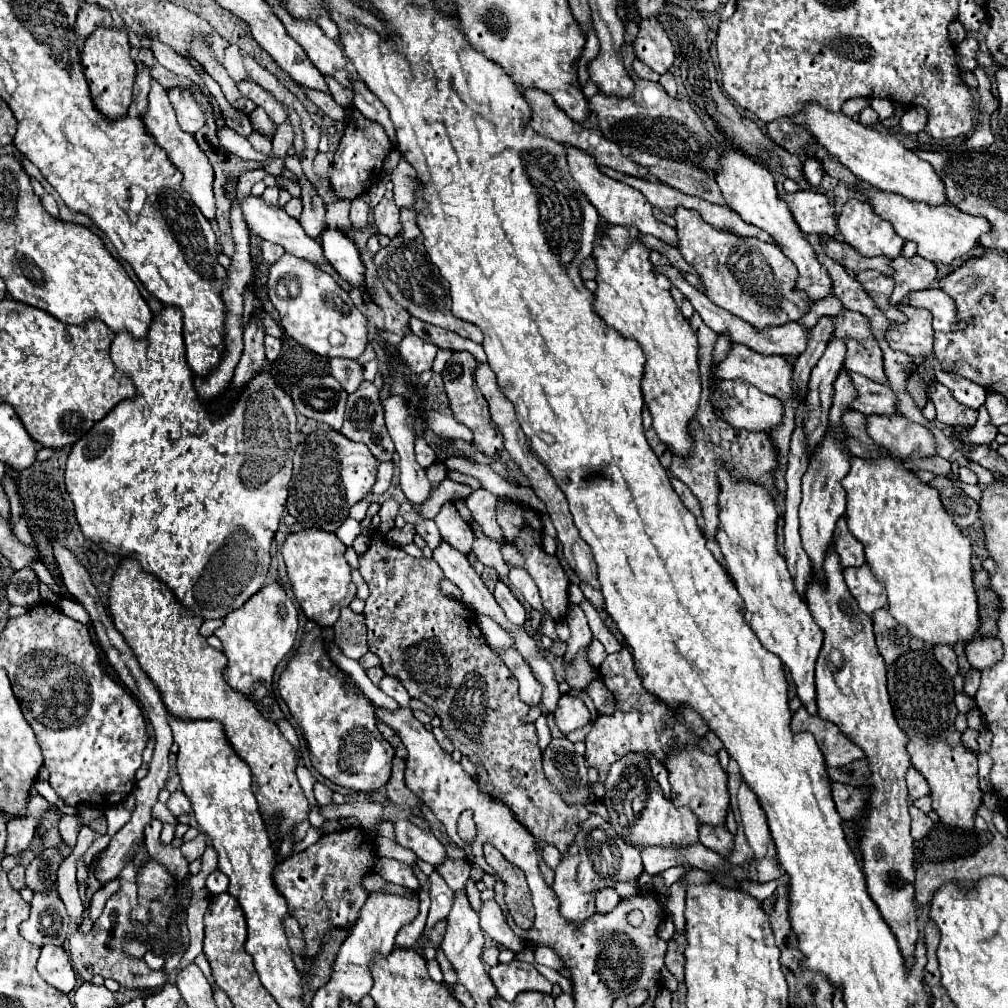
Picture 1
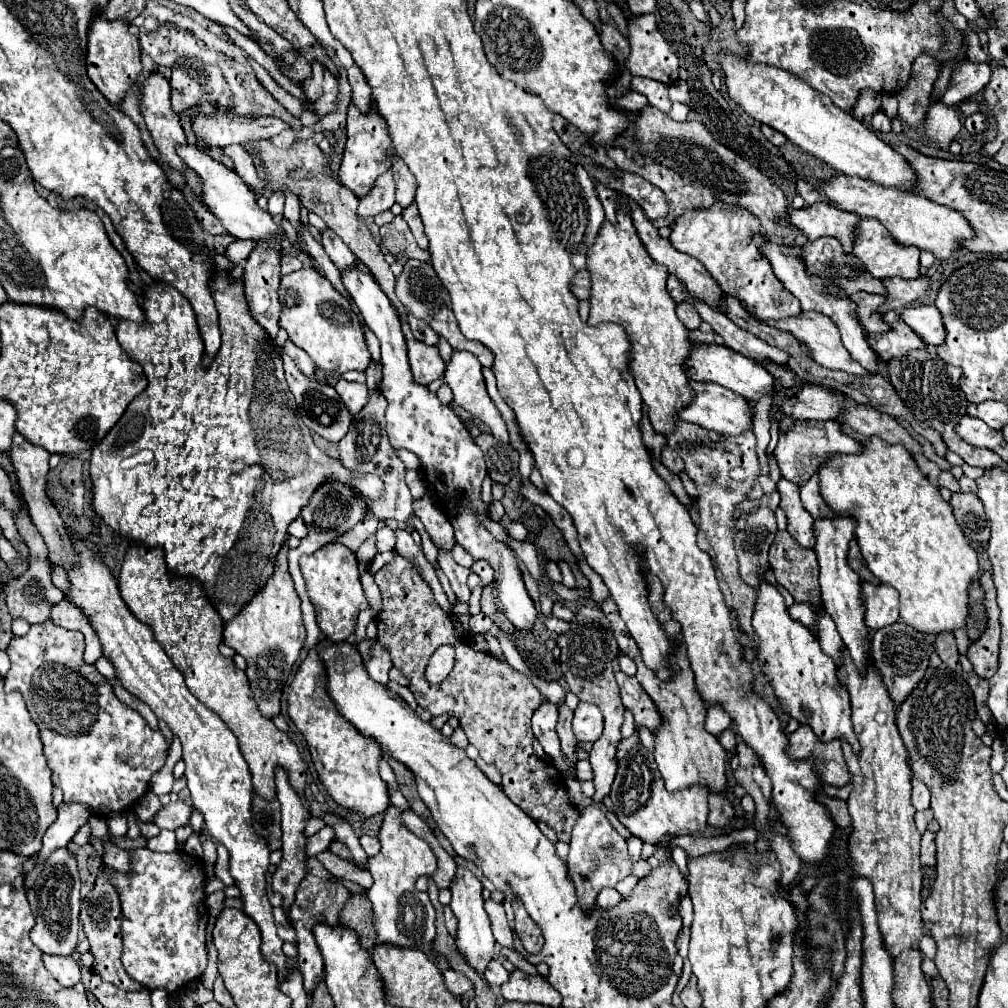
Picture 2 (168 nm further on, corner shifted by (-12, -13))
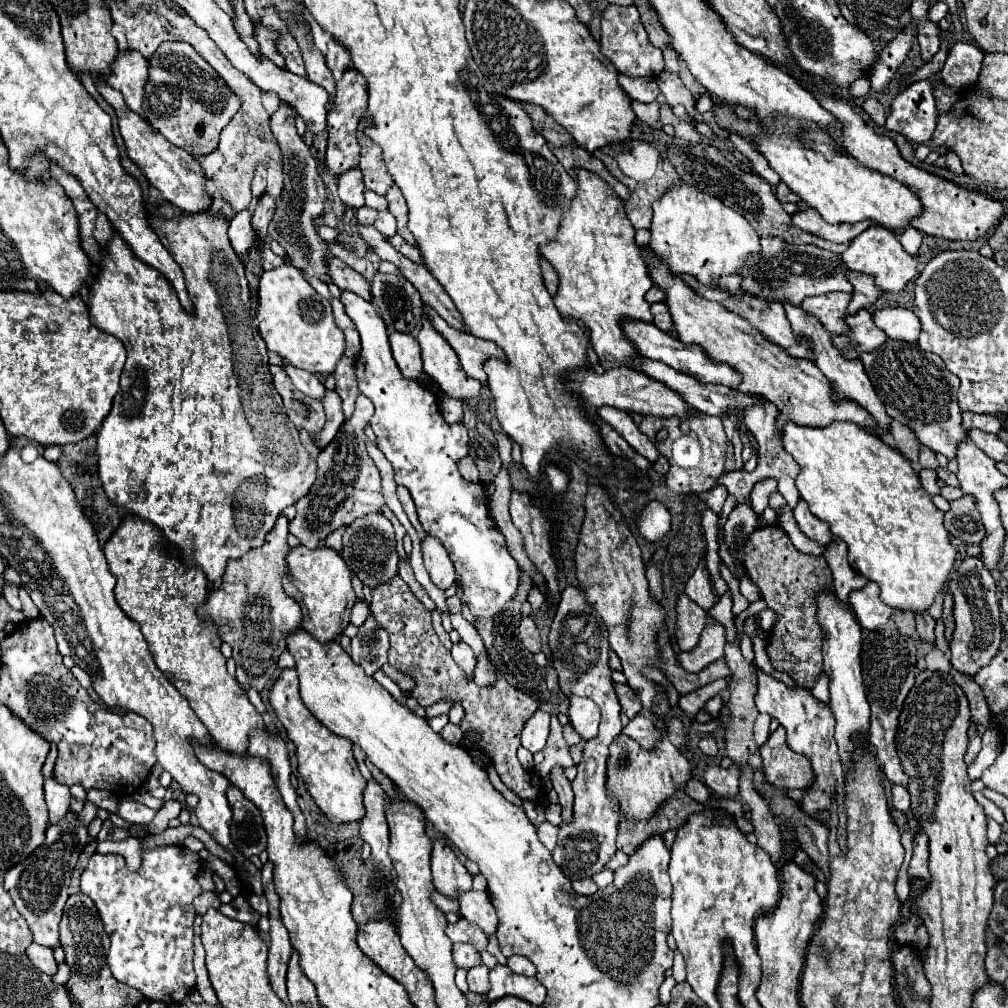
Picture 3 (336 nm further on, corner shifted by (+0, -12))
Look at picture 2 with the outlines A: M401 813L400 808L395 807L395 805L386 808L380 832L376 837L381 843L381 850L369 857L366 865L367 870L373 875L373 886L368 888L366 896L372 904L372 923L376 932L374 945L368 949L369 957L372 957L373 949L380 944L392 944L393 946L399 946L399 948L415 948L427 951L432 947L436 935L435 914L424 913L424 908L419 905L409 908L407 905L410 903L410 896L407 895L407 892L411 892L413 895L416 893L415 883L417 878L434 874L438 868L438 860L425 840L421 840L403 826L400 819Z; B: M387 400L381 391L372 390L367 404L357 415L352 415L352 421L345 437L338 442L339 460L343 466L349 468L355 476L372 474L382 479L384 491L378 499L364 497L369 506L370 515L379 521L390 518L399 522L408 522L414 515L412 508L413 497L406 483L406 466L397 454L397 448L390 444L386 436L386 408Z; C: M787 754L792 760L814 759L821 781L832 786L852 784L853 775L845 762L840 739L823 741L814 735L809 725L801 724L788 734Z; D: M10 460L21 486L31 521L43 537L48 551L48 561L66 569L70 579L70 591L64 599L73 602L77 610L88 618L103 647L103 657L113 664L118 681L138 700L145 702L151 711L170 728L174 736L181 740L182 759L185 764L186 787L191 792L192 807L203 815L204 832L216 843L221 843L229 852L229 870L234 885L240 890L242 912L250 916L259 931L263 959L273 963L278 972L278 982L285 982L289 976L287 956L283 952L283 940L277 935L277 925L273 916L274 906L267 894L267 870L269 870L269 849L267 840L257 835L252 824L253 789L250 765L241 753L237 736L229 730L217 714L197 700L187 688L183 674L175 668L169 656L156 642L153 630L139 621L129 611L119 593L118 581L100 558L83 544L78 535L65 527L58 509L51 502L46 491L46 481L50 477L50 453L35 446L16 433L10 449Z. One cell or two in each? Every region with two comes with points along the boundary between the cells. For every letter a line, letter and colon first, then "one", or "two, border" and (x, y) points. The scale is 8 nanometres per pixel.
A: one
B: one
C: one
D: two, border (68, 529), (68, 536), (77, 552), (77, 564), (66, 569)

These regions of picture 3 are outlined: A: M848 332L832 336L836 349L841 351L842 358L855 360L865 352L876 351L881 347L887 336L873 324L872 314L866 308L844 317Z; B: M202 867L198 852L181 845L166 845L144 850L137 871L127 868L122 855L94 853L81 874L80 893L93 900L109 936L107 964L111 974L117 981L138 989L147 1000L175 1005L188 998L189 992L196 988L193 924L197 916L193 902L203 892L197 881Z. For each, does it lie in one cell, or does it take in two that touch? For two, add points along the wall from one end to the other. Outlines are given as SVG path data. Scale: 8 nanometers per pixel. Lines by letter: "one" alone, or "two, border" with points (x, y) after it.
A: one
B: one

